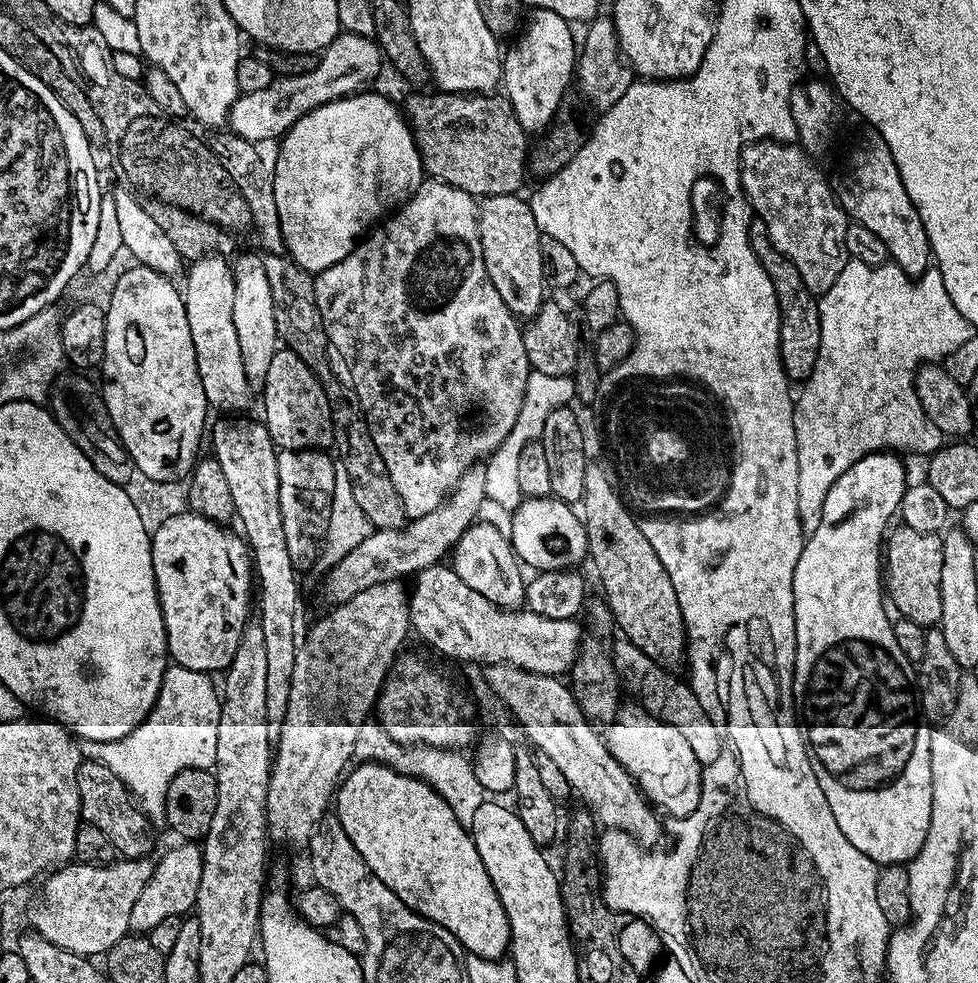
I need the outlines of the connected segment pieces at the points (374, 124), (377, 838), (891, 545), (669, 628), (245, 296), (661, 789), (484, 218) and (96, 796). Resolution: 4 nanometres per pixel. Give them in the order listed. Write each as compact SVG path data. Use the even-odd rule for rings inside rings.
M361 90L343 100L318 106L307 112L279 141L280 153L271 173L280 237L284 240L284 252L307 272L319 274L342 262L373 225L406 203L426 179L418 146L403 111L372 91Z
M356 764L341 779L334 793L334 815L336 821L342 826L342 830L346 830L350 842L354 842L354 846L358 846L358 854L362 854L366 866L370 866L370 870L374 870L374 874L378 878L382 878L382 882L386 882L386 886L390 886L390 890L394 890L394 894L398 894L398 898L402 898L402 902L406 902L406 906L410 906L410 910L414 910L420 916L425 916L430 922L434 922L446 930L450 930L450 934L454 934L454 938L458 938L465 953L481 956L488 960L503 961L505 959L512 942L512 935L510 934L510 922L506 918L506 910L502 910L502 902L494 890L494 882L490 882L490 874L486 874L486 866L482 866L482 858L472 840L471 831L465 825L460 824L458 818L454 818L454 810L450 810L446 798L439 796L427 780L398 774L393 768L386 767L385 764Z
M897 526L897 528L895 528L896 527L893 527L891 531L887 533L886 551L882 556L882 584L886 589L887 599L890 601L893 609L896 607L897 610L900 611L899 615L903 617L903 619L909 620L910 622L918 622L918 626L922 626L926 630L937 627L940 623L940 619L942 618L942 539L935 532L931 532L930 534L922 534L918 530L910 530L909 528L905 528L903 526Z
M596 462L589 463L584 483L582 519L590 564L596 567L596 576L604 587L602 599L611 610L615 627L623 639L638 646L638 650L642 650L642 654L658 666L669 670L683 669L688 650L688 630L682 618L682 606L678 606L674 582L670 582L670 574L666 574L666 566L662 566L654 546L646 542L640 520L632 517L633 509L618 491L614 480L613 484Z
M244 250L237 260L231 261L231 266L234 278L234 330L238 330L242 367L246 370L248 385L253 390L260 390L266 382L270 362L282 344L274 318L272 276L265 257L251 250Z
M643 710L635 711L621 711L607 725L606 743L610 754L636 781L645 800L661 813L669 812L675 818L690 815L700 801L702 775L702 766L698 758L694 758L694 750L690 750L686 738L682 738L682 733L674 725L657 720Z
M519 195L485 196L478 204L476 225L480 231L482 258L494 290L502 294L502 302L517 318L531 318L540 313L546 302L546 285L542 268L542 253L539 246L541 230L534 222L531 203L519 200Z
M85 759L78 770L78 794L83 823L98 826L98 830L102 830L102 834L110 839L123 859L143 859L150 854L148 852L152 844L148 840L147 830L144 829L149 827L150 821L140 805L132 799L132 794L122 778L118 778L118 774L110 770L110 766L97 760Z

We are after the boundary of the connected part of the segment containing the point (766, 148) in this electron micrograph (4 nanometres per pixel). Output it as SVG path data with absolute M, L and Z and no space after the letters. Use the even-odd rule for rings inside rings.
M755 140L740 151L740 185L753 213L766 222L770 242L802 274L802 282L813 294L834 286L842 266L849 259L846 230L850 217L836 199L833 185L815 168L813 157L792 142Z

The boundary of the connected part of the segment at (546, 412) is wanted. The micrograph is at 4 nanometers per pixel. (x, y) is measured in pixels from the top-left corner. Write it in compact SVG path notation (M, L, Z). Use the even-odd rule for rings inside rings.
M529 371L526 378L526 394L522 400L522 410L518 412L518 422L514 422L514 430L506 434L506 438L487 457L483 465L486 470L486 494L491 503L500 508L515 510L521 502L518 490L518 457L527 444L539 440L542 426L546 426L546 418L554 414L554 410L569 407L577 399L575 382L572 376L559 376L558 374L538 374Z

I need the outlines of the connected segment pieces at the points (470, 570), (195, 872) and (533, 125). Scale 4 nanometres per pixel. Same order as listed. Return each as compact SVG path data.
M477 522L468 527L450 553L450 567L466 586L470 586L470 590L478 590L478 594L488 598L494 606L516 610L525 603L526 576L520 573L522 565L512 549L512 541L492 524Z
M180 842L159 861L155 861L152 876L142 886L142 894L130 910L130 929L136 934L146 934L158 926L158 922L175 916L184 918L195 909L198 886L202 886L202 862L204 853L196 842Z
M531 9L523 32L524 36L515 37L516 45L503 53L502 92L514 106L514 114L524 131L540 134L555 118L561 98L569 91L568 83L573 83L577 56L570 22L562 14L554 14L554 10Z

